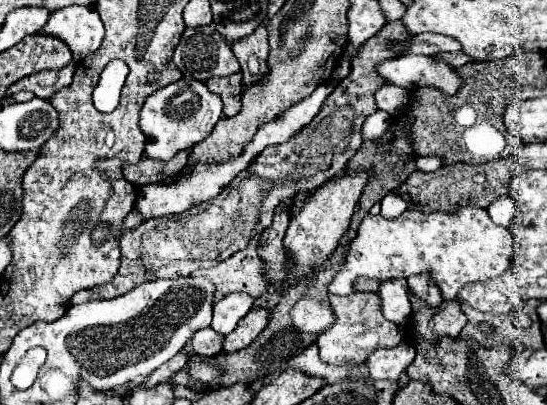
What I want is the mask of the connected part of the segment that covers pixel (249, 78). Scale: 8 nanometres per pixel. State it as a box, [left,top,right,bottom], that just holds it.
[231,24,269,86]

